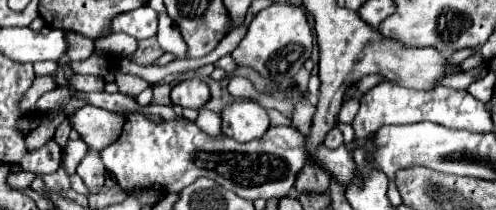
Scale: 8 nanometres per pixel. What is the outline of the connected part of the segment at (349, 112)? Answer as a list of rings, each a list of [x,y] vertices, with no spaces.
[[[353,95],[353,97],[349,97],[349,99],[343,101],[341,113],[339,113],[339,121],[341,123],[353,123],[353,119],[355,119],[355,103],[359,103],[357,95]]]

